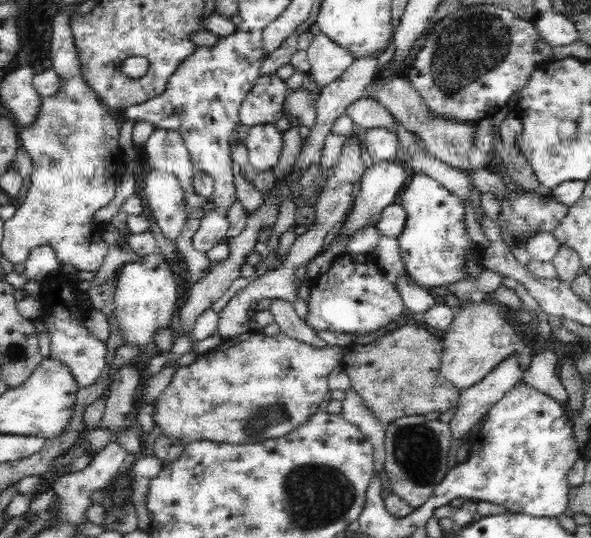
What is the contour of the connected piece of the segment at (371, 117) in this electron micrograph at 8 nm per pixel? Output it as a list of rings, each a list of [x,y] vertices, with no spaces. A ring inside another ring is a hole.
[[[364,96],[360,100],[353,102],[346,109],[346,115],[352,118],[355,126],[362,126],[366,130],[386,128],[390,133],[394,131],[396,137],[398,137],[398,125],[400,122],[395,120],[383,104],[380,104],[371,96]]]

